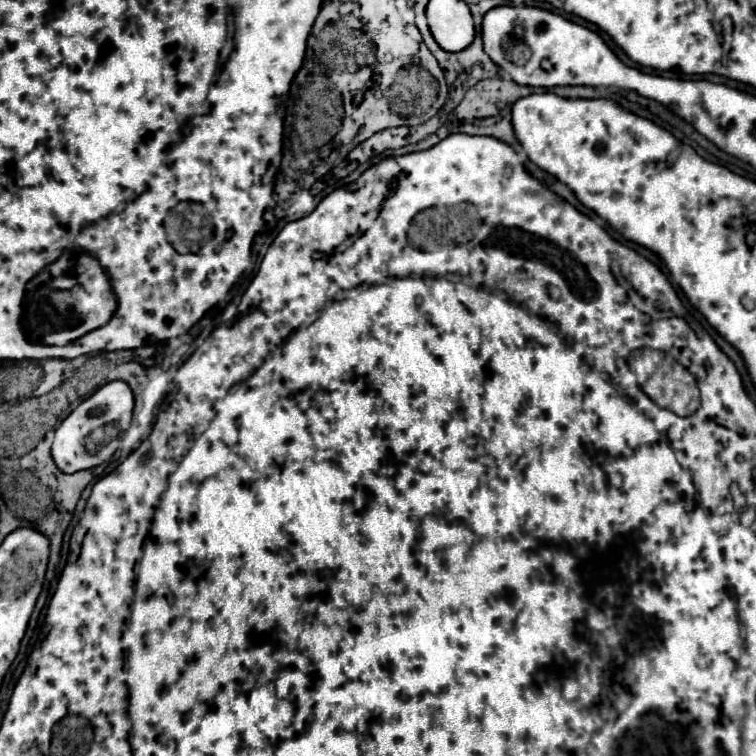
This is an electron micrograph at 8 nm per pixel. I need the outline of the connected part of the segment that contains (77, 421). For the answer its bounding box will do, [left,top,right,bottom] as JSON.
[52,381,134,473]

